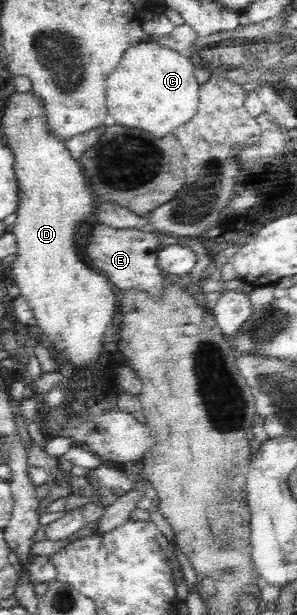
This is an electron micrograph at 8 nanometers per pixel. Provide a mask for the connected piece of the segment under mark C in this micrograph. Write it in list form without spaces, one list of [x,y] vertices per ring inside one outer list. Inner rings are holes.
[[[154,42],[127,50],[106,81],[109,122],[149,132],[159,140],[189,124],[197,116],[200,104],[200,85],[193,73],[194,60]]]

